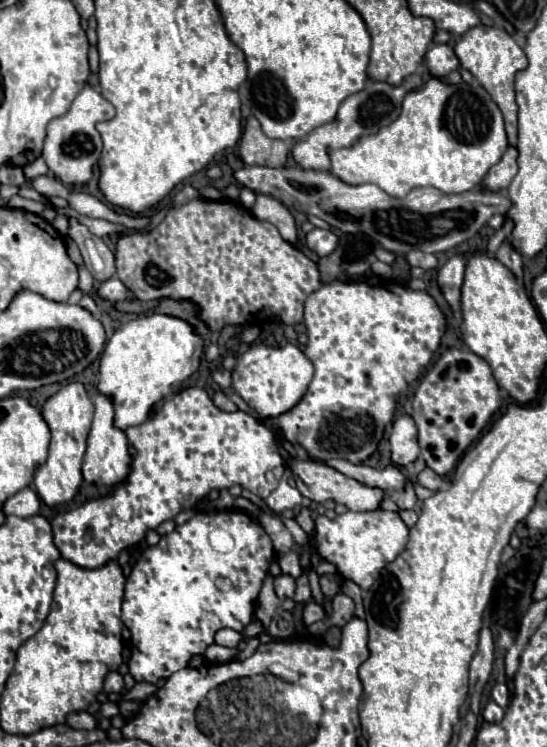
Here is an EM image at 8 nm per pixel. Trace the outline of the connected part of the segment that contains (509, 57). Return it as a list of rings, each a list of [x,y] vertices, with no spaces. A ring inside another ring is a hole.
[[[476,26],[476,28],[468,30],[454,44],[454,52],[456,52],[462,68],[466,68],[482,84],[482,88],[486,88],[486,92],[494,98],[494,102],[500,106],[500,110],[504,114],[504,120],[506,120],[508,142],[512,146],[516,146],[516,114],[518,114],[518,106],[516,106],[514,78],[516,78],[516,72],[520,72],[520,70],[524,70],[528,66],[524,50],[516,44],[516,40],[504,28]]]

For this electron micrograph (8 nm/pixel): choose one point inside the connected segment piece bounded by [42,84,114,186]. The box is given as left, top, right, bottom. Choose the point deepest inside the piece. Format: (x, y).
(72, 148)

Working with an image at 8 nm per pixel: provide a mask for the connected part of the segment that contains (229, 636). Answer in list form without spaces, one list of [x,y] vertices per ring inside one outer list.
[[[222,628],[222,630],[216,632],[216,638],[214,638],[214,640],[216,640],[216,644],[220,644],[220,646],[236,648],[242,638],[244,638],[242,632],[236,632],[236,630],[232,630],[232,628]]]

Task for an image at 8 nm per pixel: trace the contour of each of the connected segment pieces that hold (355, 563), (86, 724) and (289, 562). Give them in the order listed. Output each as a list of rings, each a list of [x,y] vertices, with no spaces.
[[[376,510],[376,512],[344,512],[336,520],[320,516],[316,520],[316,540],[318,552],[324,560],[338,566],[338,572],[354,580],[362,590],[368,590],[380,576],[380,570],[390,564],[408,542],[408,528],[396,512]]]
[[[72,712],[66,720],[68,726],[78,728],[78,730],[94,730],[96,728],[96,718],[90,712]]]
[[[286,552],[284,556],[280,556],[278,560],[280,568],[284,574],[290,574],[290,576],[298,576],[302,574],[302,566],[300,566],[300,558],[296,552]]]

